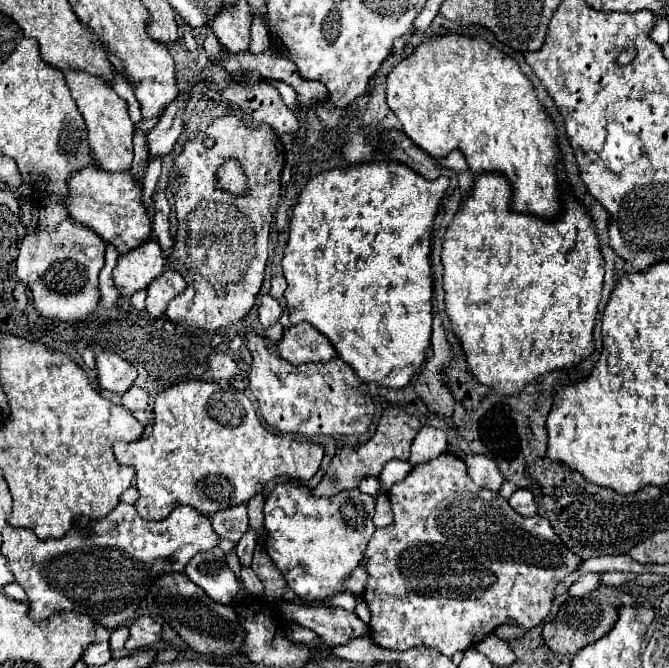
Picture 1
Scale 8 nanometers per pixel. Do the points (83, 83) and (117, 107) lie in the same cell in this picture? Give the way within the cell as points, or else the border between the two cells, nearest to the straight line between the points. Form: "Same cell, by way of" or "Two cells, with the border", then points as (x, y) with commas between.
Same cell, by way of (109, 111)

